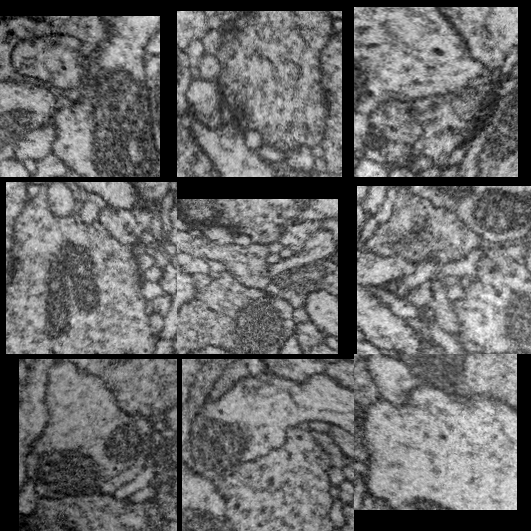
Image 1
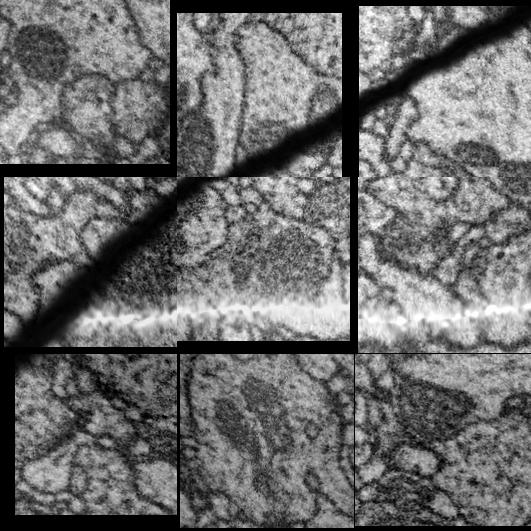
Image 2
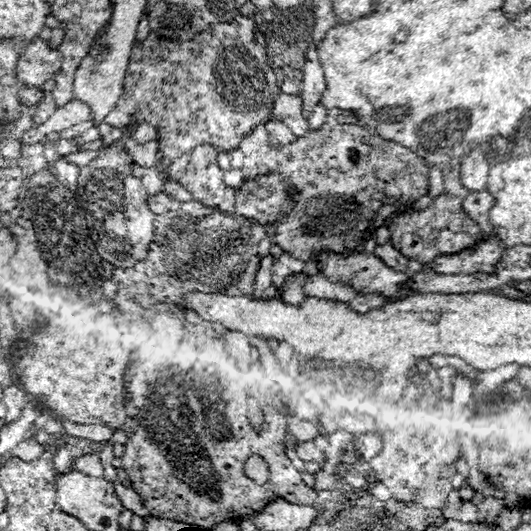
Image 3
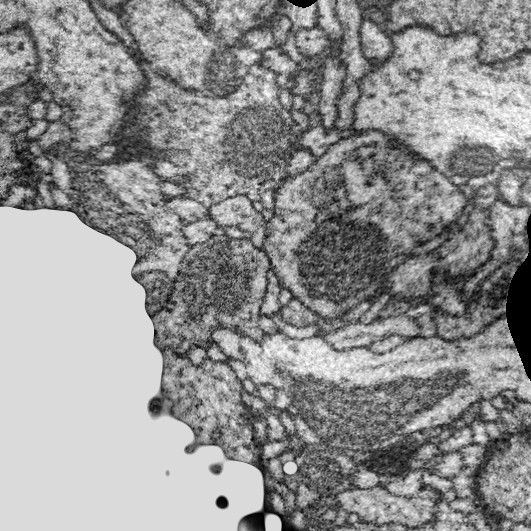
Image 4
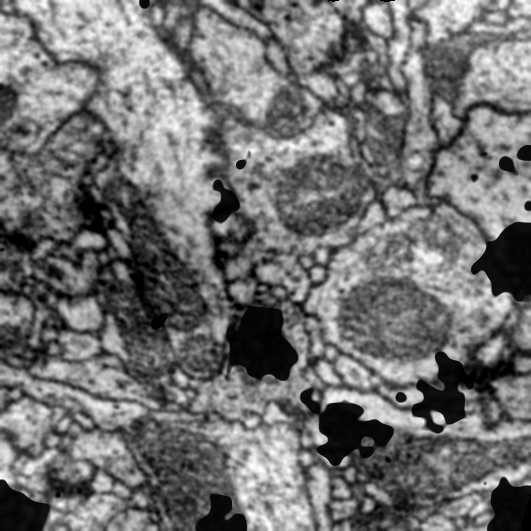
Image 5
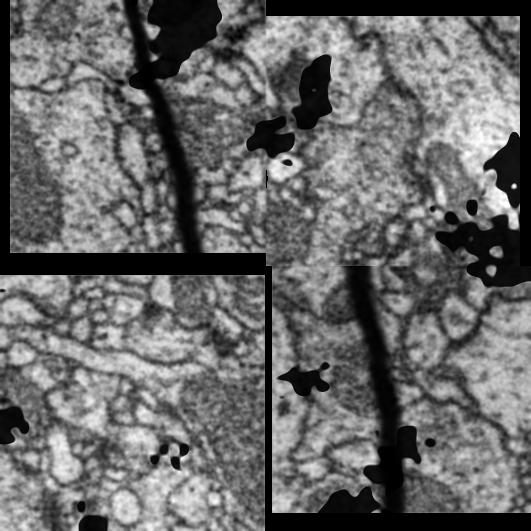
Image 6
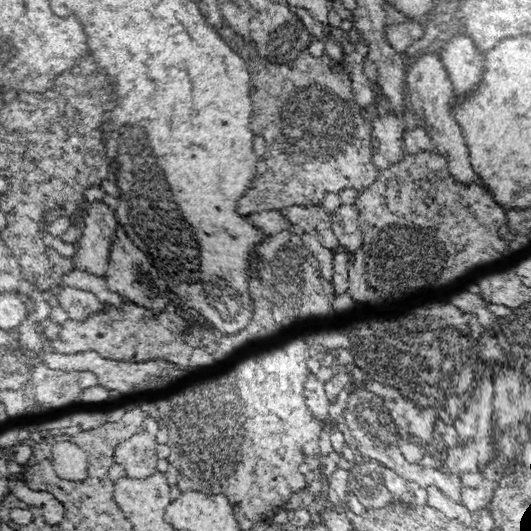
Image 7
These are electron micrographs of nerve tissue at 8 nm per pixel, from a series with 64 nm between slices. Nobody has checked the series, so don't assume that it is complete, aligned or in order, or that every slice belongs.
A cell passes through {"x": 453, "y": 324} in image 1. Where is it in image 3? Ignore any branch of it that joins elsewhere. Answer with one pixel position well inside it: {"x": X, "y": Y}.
{"x": 392, "y": 257}

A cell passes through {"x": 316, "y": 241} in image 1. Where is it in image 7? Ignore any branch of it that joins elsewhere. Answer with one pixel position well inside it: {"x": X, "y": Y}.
{"x": 387, "y": 135}

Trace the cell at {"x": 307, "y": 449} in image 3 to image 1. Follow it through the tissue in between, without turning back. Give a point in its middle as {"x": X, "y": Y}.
{"x": 162, "y": 304}

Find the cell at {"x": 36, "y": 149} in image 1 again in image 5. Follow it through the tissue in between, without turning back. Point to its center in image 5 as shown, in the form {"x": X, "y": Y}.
{"x": 86, "y": 316}

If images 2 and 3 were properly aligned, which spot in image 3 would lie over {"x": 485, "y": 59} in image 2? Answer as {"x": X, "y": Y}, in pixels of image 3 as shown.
{"x": 404, "y": 18}

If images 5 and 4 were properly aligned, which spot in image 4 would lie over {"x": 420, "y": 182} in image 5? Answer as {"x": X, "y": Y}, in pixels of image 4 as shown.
{"x": 352, "y": 115}

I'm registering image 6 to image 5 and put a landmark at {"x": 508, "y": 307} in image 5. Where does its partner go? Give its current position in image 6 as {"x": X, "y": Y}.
{"x": 514, "y": 489}

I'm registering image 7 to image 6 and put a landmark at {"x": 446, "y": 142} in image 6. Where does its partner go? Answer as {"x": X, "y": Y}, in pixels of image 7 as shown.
{"x": 143, "y": 116}

